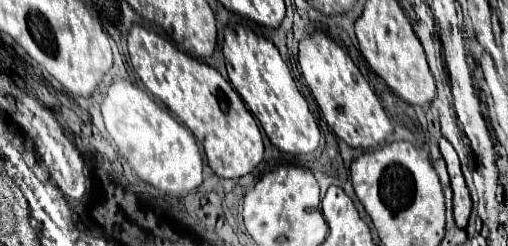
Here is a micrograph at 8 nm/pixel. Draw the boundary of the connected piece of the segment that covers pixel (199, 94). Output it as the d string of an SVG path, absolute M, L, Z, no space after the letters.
M133 26L127 36L129 60L145 88L157 96L203 144L209 168L221 178L241 178L263 160L263 136L233 86L211 66L193 60L161 36Z

